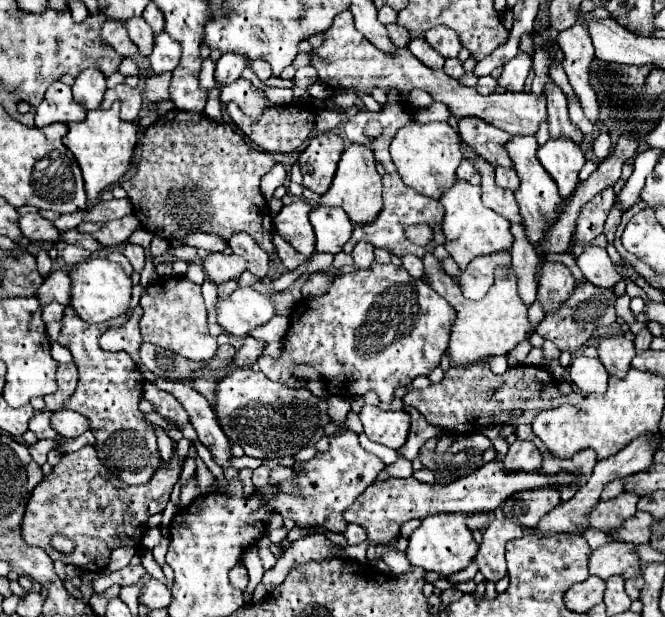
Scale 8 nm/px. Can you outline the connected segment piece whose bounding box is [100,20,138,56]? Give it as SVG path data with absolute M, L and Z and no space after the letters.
M106 20L100 36L104 38L104 44L112 46L122 56L134 56L138 52L136 44L132 44L132 40L128 40L128 32L124 28L124 22L120 22L120 20Z

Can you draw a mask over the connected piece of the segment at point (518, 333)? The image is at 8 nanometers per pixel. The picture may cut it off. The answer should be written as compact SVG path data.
M428 254L422 258L424 262L424 270L428 274L428 282L430 286L444 298L448 300L448 304L454 306L456 310L456 322L452 326L452 334L450 334L450 344L448 344L448 356L456 362L456 364L474 364L480 360L488 360L490 356L502 356L508 354L512 348L518 346L518 342L528 338L530 332L530 320L528 320L528 306L520 300L518 296L518 276L514 272L514 268L496 268L496 280L490 288L490 292L474 302L464 298L462 288L456 280L452 280L440 266L438 260Z

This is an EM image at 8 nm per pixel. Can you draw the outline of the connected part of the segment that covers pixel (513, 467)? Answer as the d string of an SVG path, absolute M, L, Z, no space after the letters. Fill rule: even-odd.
M516 440L504 460L504 470L506 472L534 472L536 468L540 468L542 456L538 452L538 448L532 442L522 442Z

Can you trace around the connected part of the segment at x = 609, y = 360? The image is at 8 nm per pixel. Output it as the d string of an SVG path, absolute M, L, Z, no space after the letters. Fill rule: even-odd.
M624 336L602 338L598 344L598 354L600 354L600 362L616 378L626 376L626 372L630 368L630 360L636 356L632 340L624 338Z

